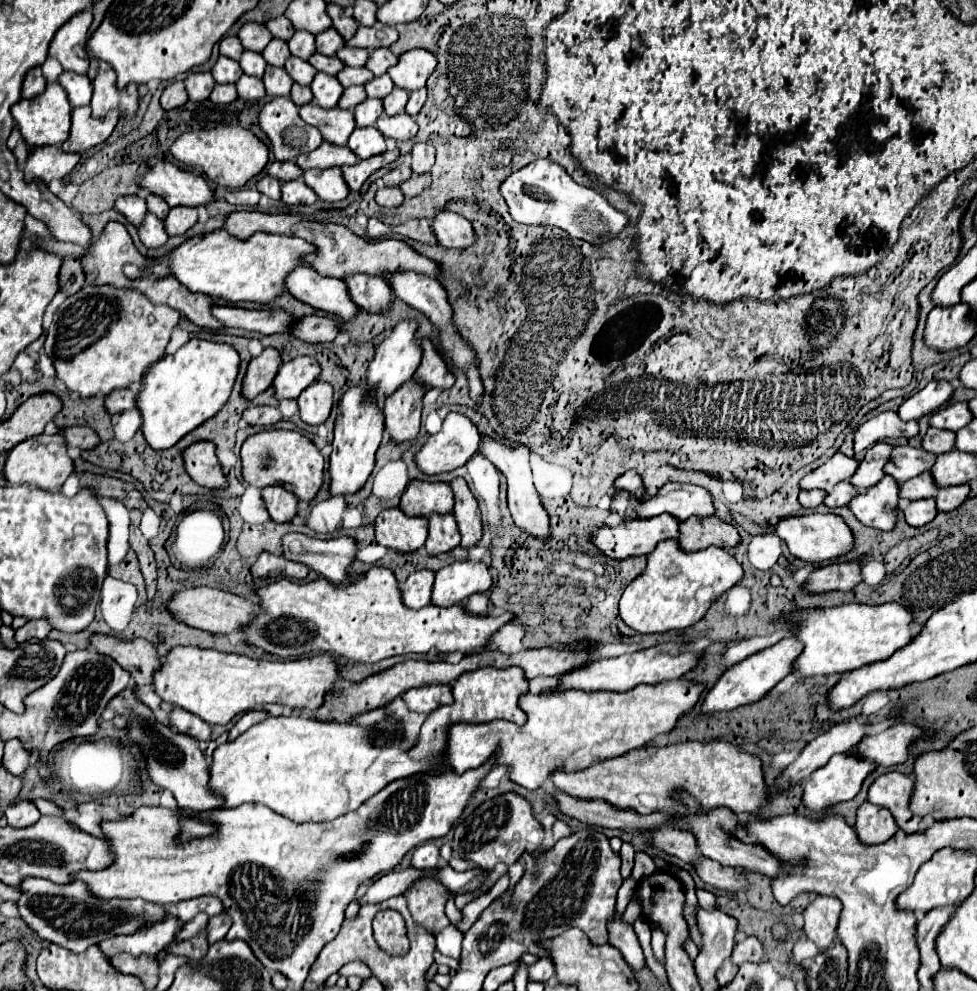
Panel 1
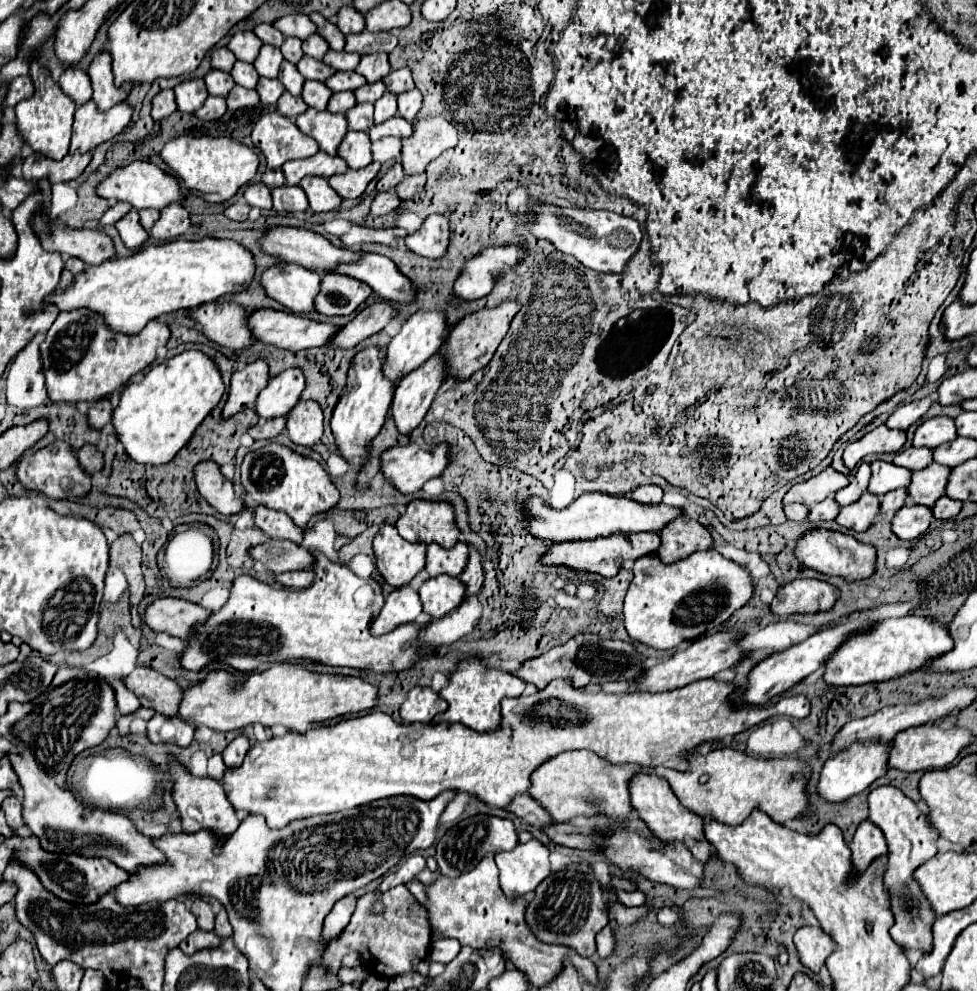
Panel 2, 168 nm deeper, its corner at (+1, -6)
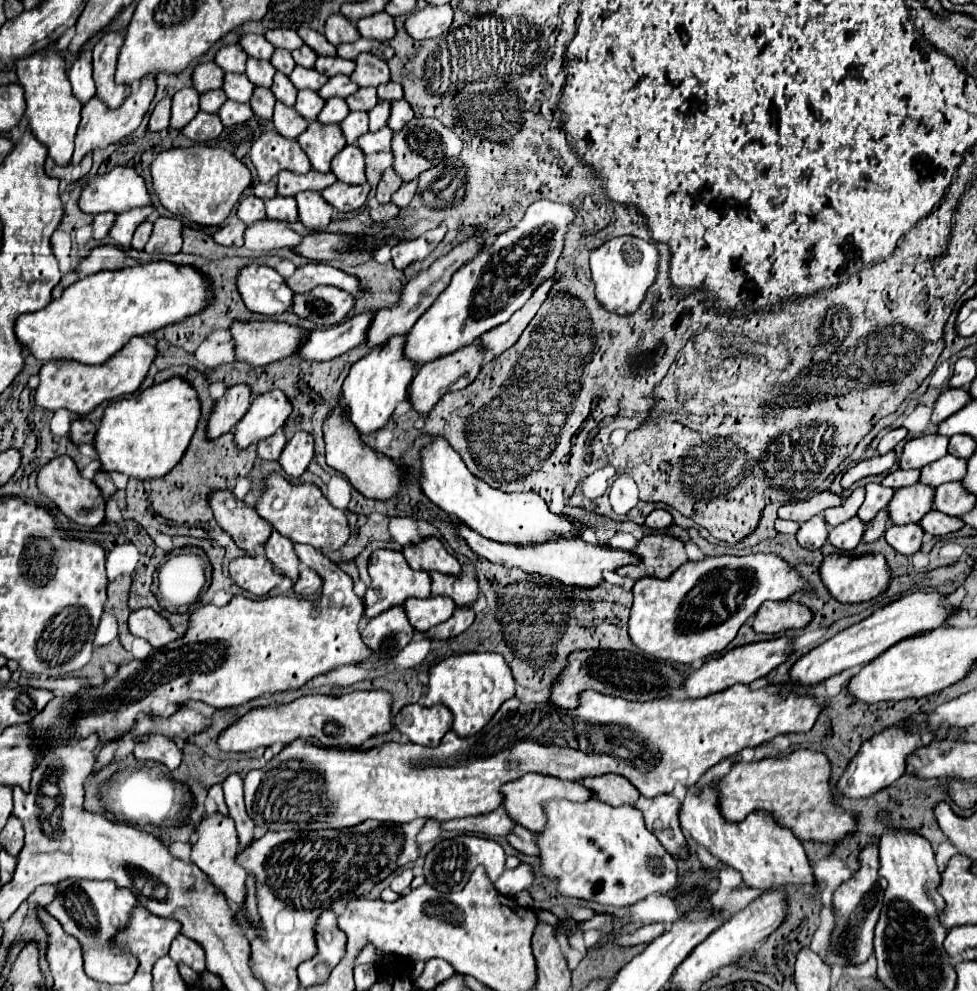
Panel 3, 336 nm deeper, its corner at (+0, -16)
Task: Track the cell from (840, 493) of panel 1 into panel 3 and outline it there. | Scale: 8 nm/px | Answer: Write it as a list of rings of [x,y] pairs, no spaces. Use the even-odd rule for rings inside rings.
[[[819,514],[801,524],[801,528],[797,532],[797,542],[801,544],[801,548],[819,550],[827,542],[827,534],[829,534],[829,528],[827,528],[823,516]]]

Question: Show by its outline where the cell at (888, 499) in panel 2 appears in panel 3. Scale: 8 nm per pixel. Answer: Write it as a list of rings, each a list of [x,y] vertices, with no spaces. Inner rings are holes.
[[[881,510],[867,526],[865,526],[865,532],[863,532],[863,542],[875,542],[877,538],[883,536],[883,532],[887,530],[887,524],[889,524],[889,516],[887,516],[887,510]]]

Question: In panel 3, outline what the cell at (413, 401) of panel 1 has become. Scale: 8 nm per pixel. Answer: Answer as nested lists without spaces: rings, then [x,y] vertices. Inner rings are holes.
[[[473,342],[465,348],[459,348],[457,352],[451,352],[447,356],[441,356],[433,362],[427,362],[423,364],[419,370],[417,370],[417,376],[413,378],[411,382],[411,392],[409,392],[409,400],[413,402],[413,408],[419,412],[419,414],[427,414],[429,408],[433,408],[437,404],[437,400],[441,396],[445,396],[447,392],[453,392],[453,390],[459,390],[459,388],[465,388],[469,386],[479,370],[481,370],[481,364],[485,360],[485,350],[479,342]]]

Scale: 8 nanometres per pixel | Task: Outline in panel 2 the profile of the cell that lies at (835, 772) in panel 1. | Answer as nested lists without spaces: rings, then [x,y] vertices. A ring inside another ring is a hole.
[[[852,744],[850,748],[842,750],[824,764],[818,780],[818,794],[828,802],[846,802],[850,796],[864,792],[874,780],[878,780],[886,772],[888,750],[890,750],[888,744],[872,744],[872,746]]]

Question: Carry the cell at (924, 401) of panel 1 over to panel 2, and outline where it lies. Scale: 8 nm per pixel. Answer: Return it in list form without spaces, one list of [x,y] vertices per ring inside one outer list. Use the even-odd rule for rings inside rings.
[[[926,396],[922,400],[914,400],[910,404],[902,404],[890,414],[890,418],[886,420],[886,426],[888,428],[898,428],[898,430],[908,430],[914,422],[918,422],[928,412],[930,406],[932,406],[930,396]]]

